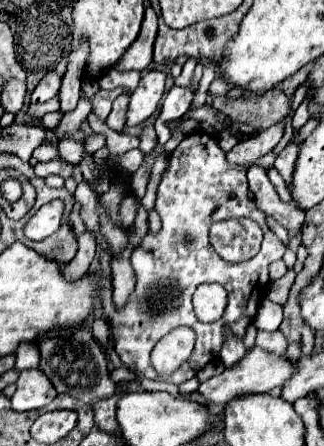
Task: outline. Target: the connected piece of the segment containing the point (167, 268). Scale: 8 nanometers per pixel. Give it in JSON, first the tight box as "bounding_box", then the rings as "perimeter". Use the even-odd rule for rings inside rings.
{"bounding_box":[99,132,287,385],"perimeter":[[[199,132],[199,135],[187,135],[179,143],[179,147],[169,155],[167,169],[161,173],[161,181],[157,185],[157,199],[155,209],[161,215],[163,229],[157,235],[147,235],[141,243],[143,249],[151,251],[151,257],[133,257],[133,271],[137,277],[137,287],[125,307],[117,311],[111,301],[111,281],[101,279],[99,281],[99,299],[105,307],[105,313],[111,319],[113,327],[113,339],[115,339],[115,351],[119,353],[121,361],[127,367],[133,367],[141,371],[147,379],[165,379],[175,385],[181,385],[183,381],[195,377],[199,369],[203,369],[209,361],[219,357],[219,349],[223,343],[221,329],[223,325],[229,325],[231,331],[237,337],[245,335],[245,329],[253,321],[257,313],[257,305],[265,297],[265,285],[269,283],[269,263],[283,257],[287,251],[287,245],[277,239],[277,235],[267,227],[265,213],[257,209],[257,205],[247,199],[247,177],[243,167],[229,165],[225,161],[223,149],[217,145],[217,139],[207,133]],[[229,193],[235,193],[235,201],[229,199]],[[231,217],[249,217],[257,221],[263,229],[263,245],[261,251],[243,263],[227,263],[223,261],[217,251],[209,245],[209,227],[217,221],[225,221]],[[201,283],[221,283],[229,293],[229,303],[225,307],[225,313],[215,323],[201,323],[191,307],[191,297],[197,285]],[[187,325],[195,331],[197,341],[191,357],[169,377],[155,375],[155,369],[149,363],[149,353],[153,345],[167,335],[167,331]]]}

